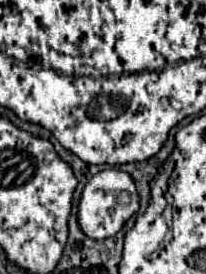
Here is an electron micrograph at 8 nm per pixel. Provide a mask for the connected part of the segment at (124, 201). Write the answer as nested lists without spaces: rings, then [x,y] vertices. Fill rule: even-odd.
[[[106,168],[96,176],[92,176],[90,182],[84,186],[80,208],[78,208],[78,222],[86,236],[94,240],[104,240],[114,236],[138,208],[140,208],[140,196],[138,196],[134,178],[128,172]]]

